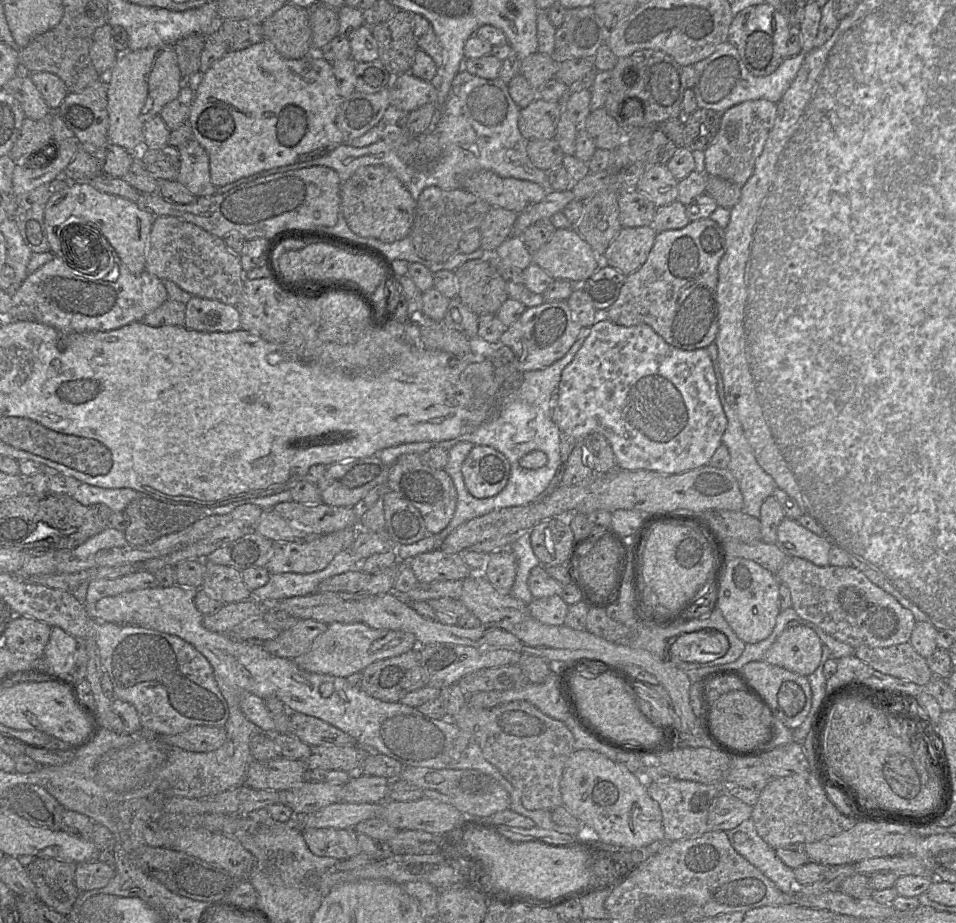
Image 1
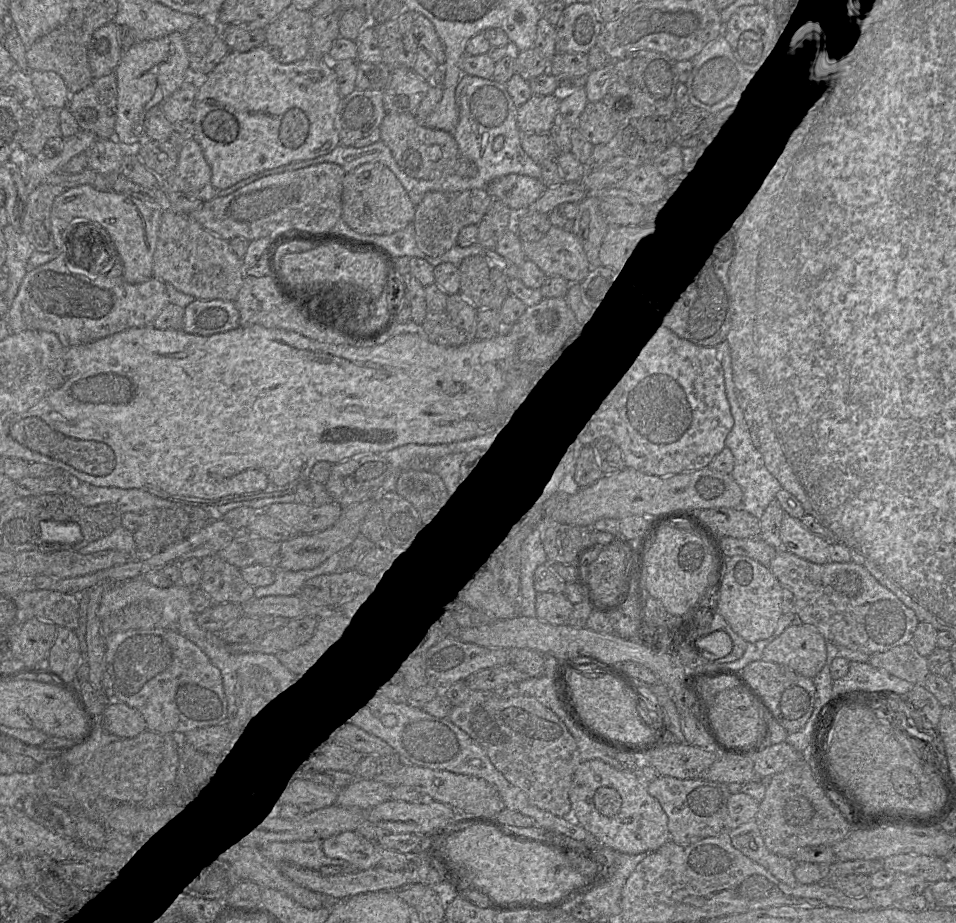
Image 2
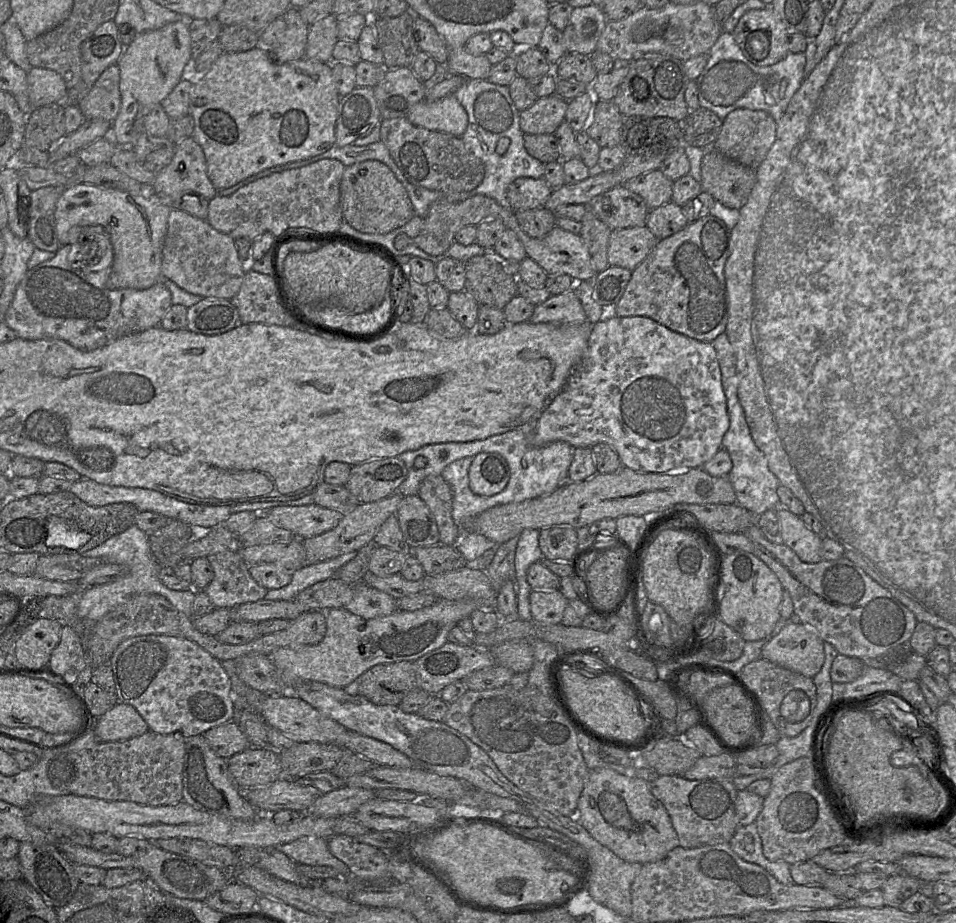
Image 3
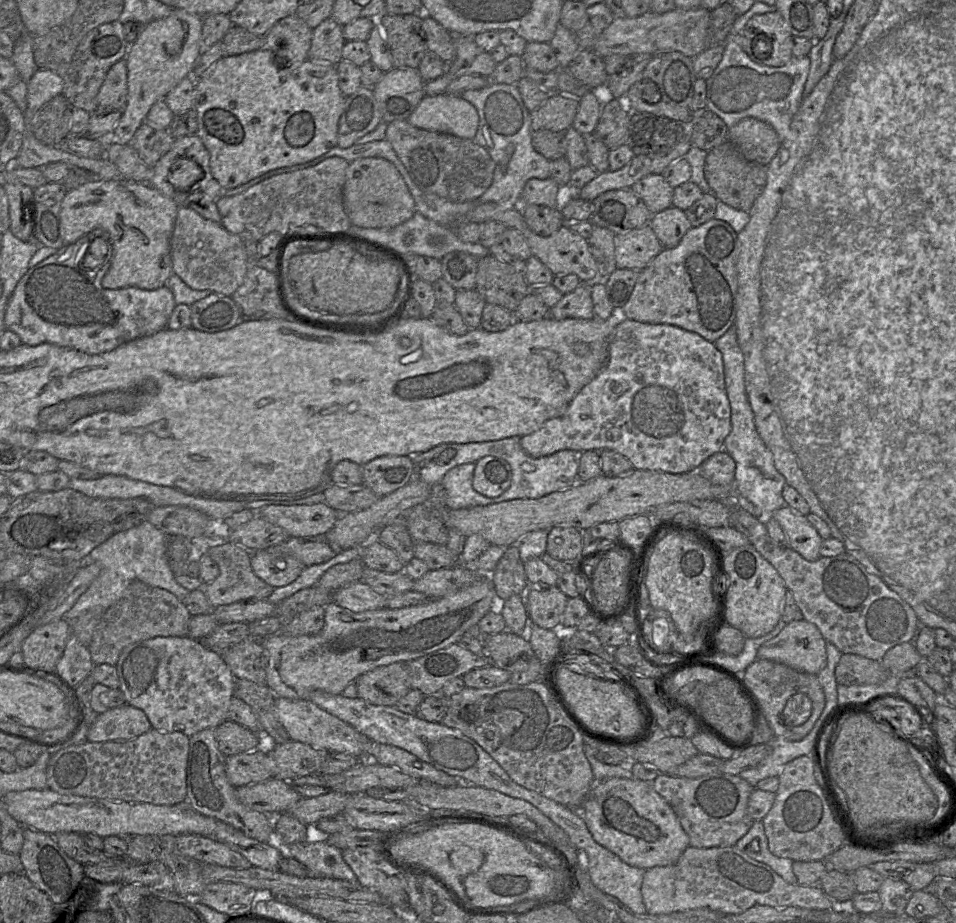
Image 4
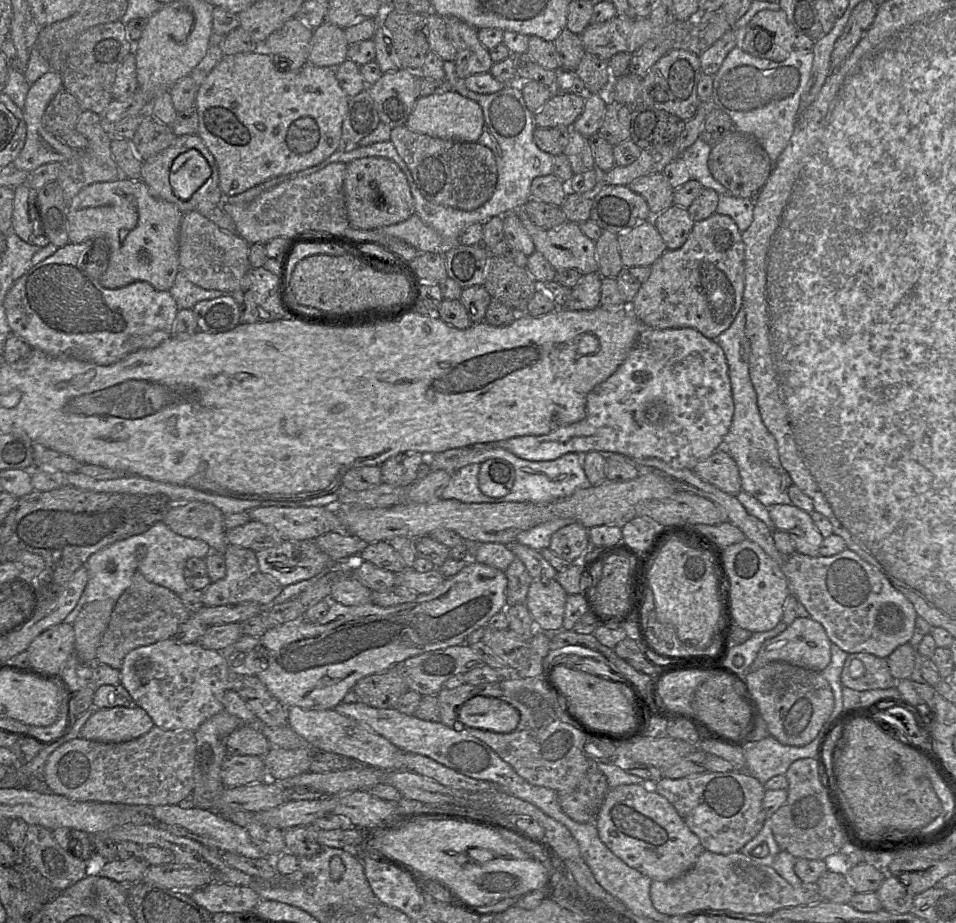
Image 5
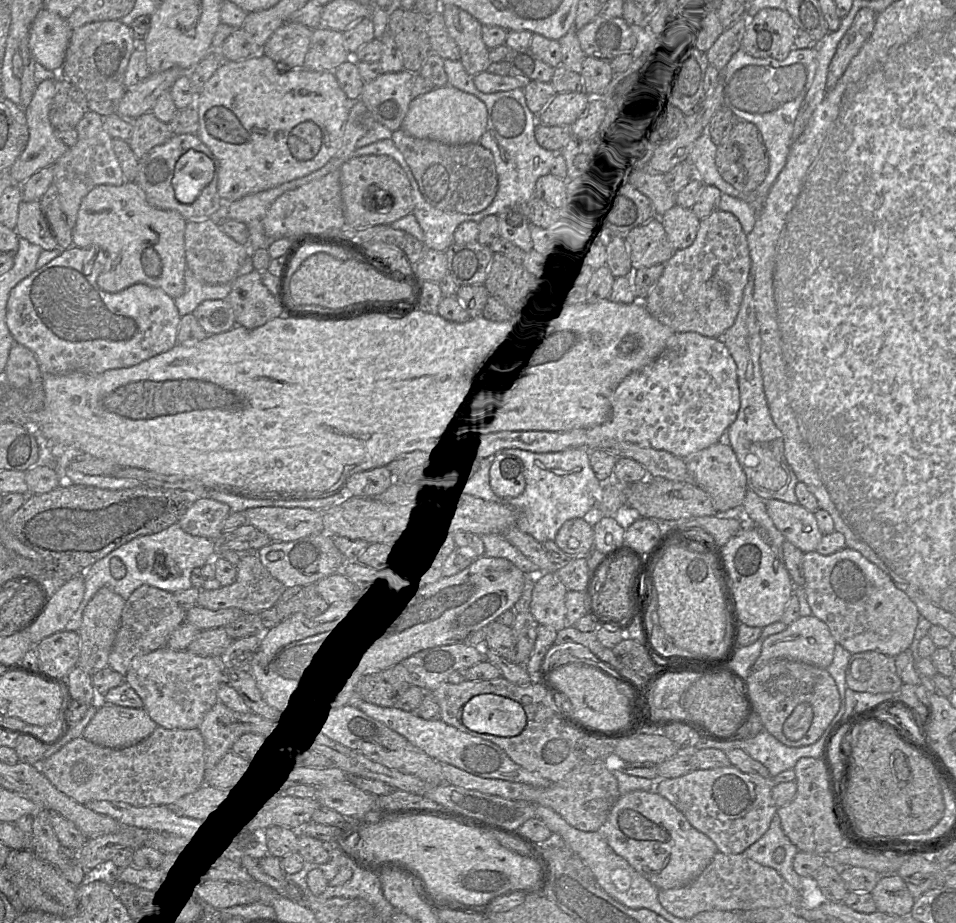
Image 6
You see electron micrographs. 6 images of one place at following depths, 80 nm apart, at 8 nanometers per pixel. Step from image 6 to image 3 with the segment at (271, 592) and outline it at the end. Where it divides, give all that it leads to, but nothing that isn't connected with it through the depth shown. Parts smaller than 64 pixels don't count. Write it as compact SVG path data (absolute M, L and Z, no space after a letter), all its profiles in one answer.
M226 550L206 557L214 577L203 590L214 608L232 609L264 599L268 589L259 585L249 573L249 565L238 550Z

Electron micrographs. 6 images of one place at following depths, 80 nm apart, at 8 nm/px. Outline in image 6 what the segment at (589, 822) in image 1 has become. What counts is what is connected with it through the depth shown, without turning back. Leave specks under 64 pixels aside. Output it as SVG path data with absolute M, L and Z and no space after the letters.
M634 790L620 795L598 832L616 854L659 890L689 884L718 852L708 836L695 829L681 811L656 792Z

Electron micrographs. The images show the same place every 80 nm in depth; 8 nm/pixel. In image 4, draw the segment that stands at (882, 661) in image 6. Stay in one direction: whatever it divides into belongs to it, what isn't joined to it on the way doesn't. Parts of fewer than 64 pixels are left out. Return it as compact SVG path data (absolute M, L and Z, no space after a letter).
M842 653L834 675L837 684L844 686L878 684L888 676L880 661L851 653Z

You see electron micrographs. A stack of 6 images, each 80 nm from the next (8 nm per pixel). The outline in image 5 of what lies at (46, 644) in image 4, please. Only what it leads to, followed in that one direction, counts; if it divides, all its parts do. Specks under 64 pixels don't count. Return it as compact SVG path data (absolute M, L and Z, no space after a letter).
M65 622L41 633L27 649L30 666L48 674L60 674L74 652L75 633Z

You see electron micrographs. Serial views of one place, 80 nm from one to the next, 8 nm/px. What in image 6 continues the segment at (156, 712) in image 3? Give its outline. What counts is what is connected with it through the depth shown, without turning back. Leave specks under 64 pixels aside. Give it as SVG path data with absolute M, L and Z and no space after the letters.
M166 646L134 657L124 677L124 682L141 698L150 718L166 729L198 728L206 713L218 702L217 691L223 681L222 656L202 657Z

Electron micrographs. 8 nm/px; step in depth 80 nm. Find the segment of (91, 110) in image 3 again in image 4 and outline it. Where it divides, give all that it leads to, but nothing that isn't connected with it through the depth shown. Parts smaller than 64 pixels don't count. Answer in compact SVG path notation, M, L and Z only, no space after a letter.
M125 59L110 68L97 95L97 108L113 108L123 112L128 95L127 76Z

